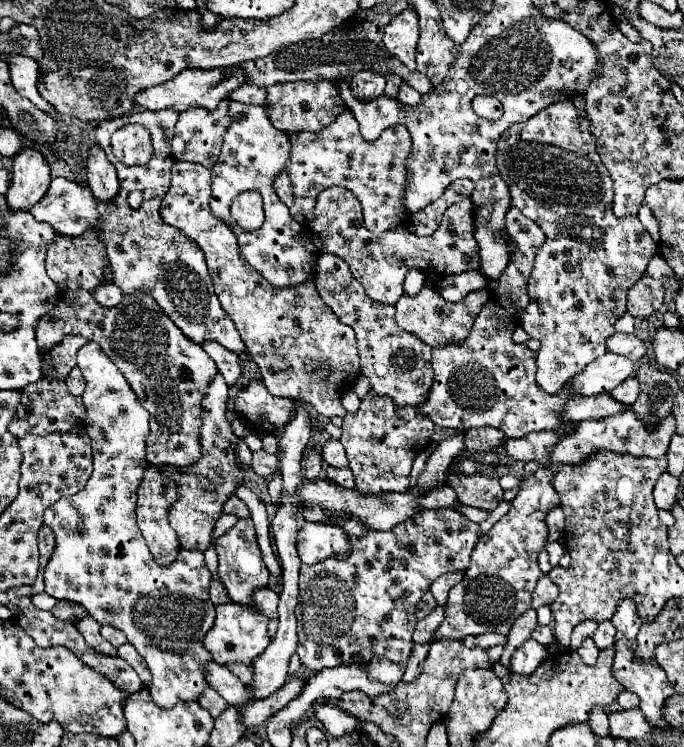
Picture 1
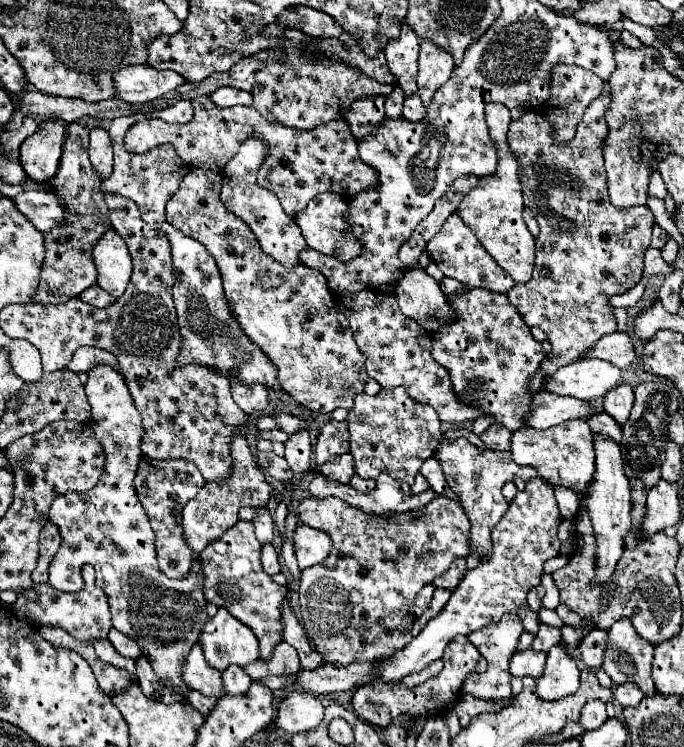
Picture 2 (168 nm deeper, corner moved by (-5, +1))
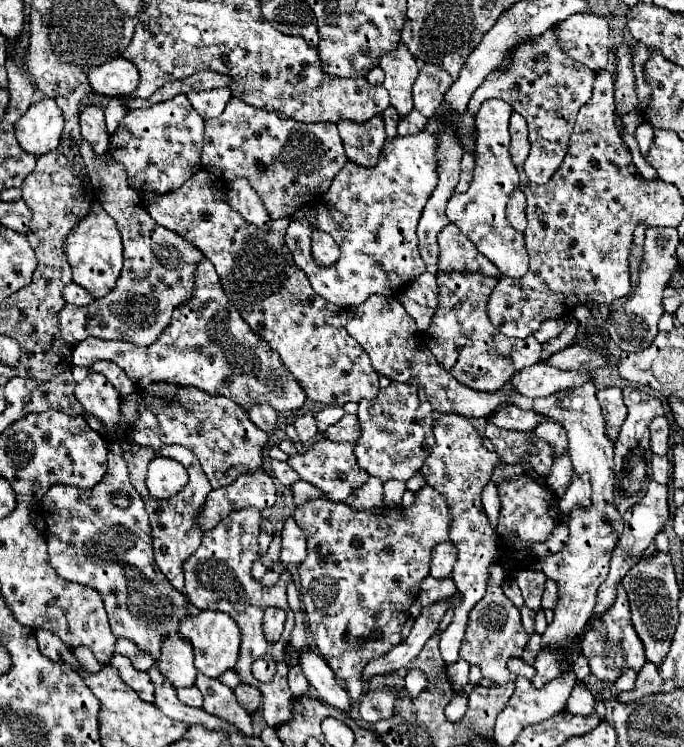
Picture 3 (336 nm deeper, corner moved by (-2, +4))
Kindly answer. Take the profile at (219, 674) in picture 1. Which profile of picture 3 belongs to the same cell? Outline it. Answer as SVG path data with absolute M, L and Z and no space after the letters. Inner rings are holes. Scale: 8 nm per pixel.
M178 634L170 636L170 640L162 640L162 656L158 658L158 670L174 688L194 686L196 668L194 668L194 654L192 646L182 640Z

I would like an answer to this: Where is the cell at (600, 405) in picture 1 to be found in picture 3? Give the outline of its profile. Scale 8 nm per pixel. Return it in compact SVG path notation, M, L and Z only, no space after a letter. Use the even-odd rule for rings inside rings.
M504 406L496 410L488 422L506 430L534 430L544 418L532 410L520 410L518 406Z

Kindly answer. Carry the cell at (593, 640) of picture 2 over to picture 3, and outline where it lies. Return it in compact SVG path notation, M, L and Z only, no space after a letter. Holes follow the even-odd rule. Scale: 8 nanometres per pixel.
M580 654L580 658L576 660L574 664L574 674L576 674L576 682L582 682L588 674L590 674L590 666L588 666L588 660Z

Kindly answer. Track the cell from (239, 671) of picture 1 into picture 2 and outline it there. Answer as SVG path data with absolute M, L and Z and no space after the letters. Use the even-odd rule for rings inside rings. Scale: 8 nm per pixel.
M227 667L223 671L223 683L229 695L241 695L249 689L251 685L251 677L247 675L247 671L243 667Z

